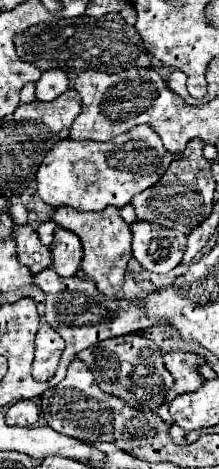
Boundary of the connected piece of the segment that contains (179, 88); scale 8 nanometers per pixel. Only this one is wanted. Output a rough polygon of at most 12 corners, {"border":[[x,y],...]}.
{"border":[[181,71],[170,75],[168,87],[182,95],[189,105],[199,105],[199,100],[192,99],[186,87],[187,77]]}

